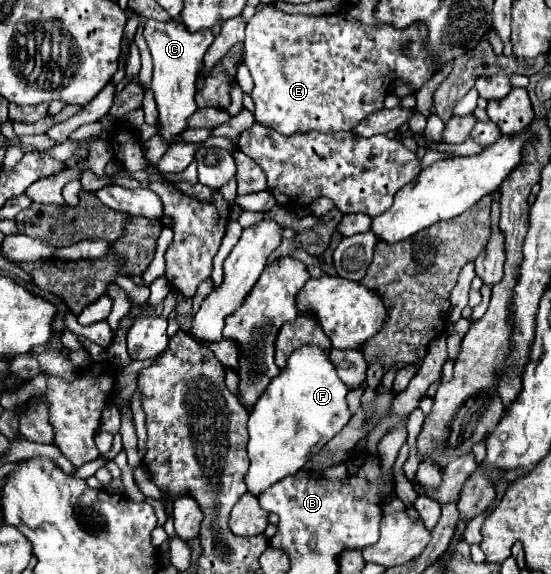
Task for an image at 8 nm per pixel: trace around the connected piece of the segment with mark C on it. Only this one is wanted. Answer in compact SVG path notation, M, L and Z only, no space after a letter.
M147 20L143 26L143 36L149 46L151 58L153 58L153 82L151 90L155 94L157 102L157 112L159 112L159 136L173 144L179 140L179 134L189 128L187 118L197 110L195 104L195 84L197 84L197 74L203 62L203 56L211 42L215 40L215 34L211 30L199 30L199 32L189 32L183 28L181 22L155 22Z

